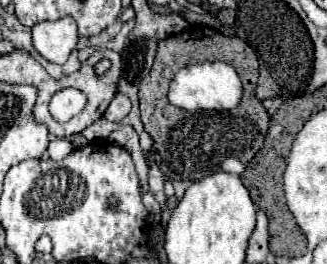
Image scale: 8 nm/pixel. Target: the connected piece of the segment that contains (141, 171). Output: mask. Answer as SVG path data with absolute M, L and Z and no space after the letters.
M123 126L121 130L113 132L109 136L109 140L113 140L115 144L123 146L125 150L131 152L133 156L133 162L137 166L137 174L139 174L139 180L141 180L141 188L147 190L147 162L143 158L143 152L141 152L141 146L139 146L139 136L137 132L131 128L131 126Z

